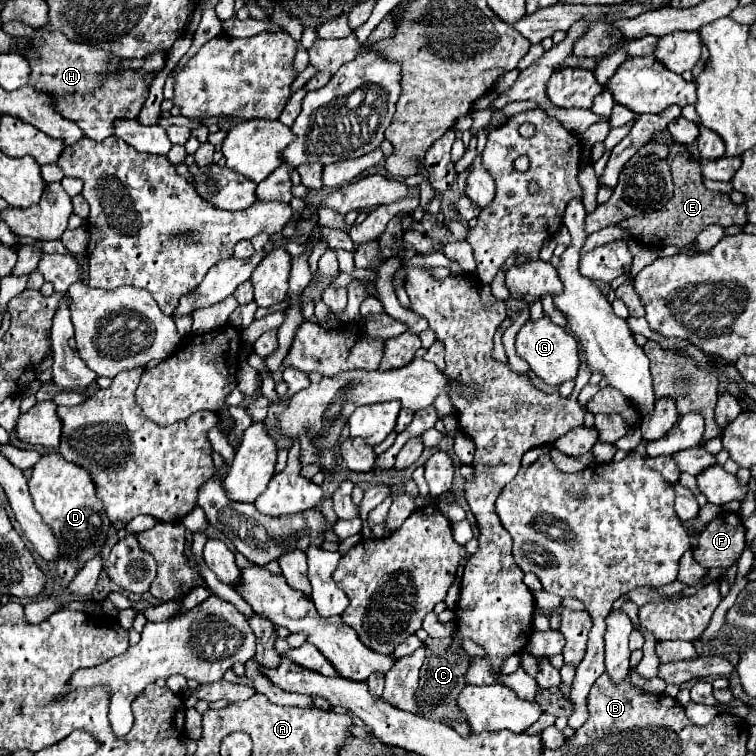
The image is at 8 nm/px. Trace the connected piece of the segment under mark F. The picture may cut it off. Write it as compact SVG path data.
M720 513L706 523L700 533L696 533L696 519L698 517L694 517L694 521L682 521L688 535L696 537L696 547L692 547L694 561L706 569L732 565L746 545L746 529L740 517L736 513Z

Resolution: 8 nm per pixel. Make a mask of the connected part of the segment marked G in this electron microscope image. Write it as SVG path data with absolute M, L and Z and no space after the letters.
M540 317L536 321L528 319L516 337L516 353L530 365L530 369L542 377L548 385L560 385L578 375L580 357L578 357L578 341L560 325L552 323L550 317Z

